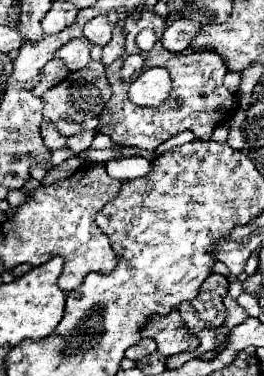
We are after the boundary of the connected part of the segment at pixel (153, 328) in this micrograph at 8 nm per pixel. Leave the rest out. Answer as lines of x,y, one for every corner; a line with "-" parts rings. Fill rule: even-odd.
173,309
168,316
150,316
148,324
142,326
140,336
154,338
158,352
166,358
178,352
190,352
198,346
196,336
186,330
178,309

